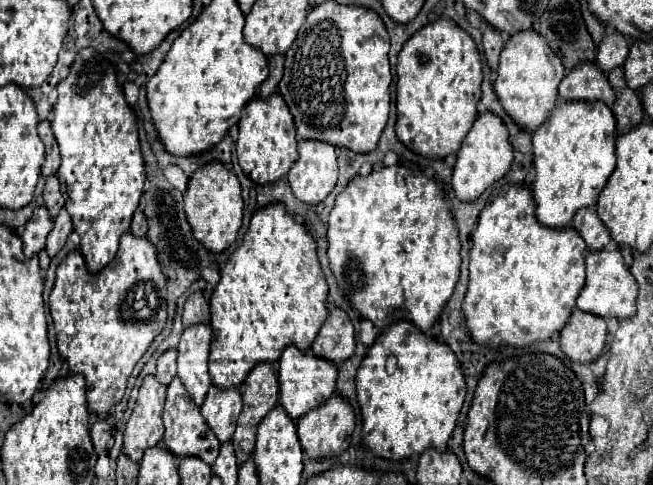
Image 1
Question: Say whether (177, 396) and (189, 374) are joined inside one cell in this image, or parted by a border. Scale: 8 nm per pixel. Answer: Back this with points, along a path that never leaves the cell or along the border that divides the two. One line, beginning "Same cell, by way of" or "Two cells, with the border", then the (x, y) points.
Two cells, with the border (177, 375), (184, 383), (184, 386), (186, 386), (189, 397), (200, 407)

